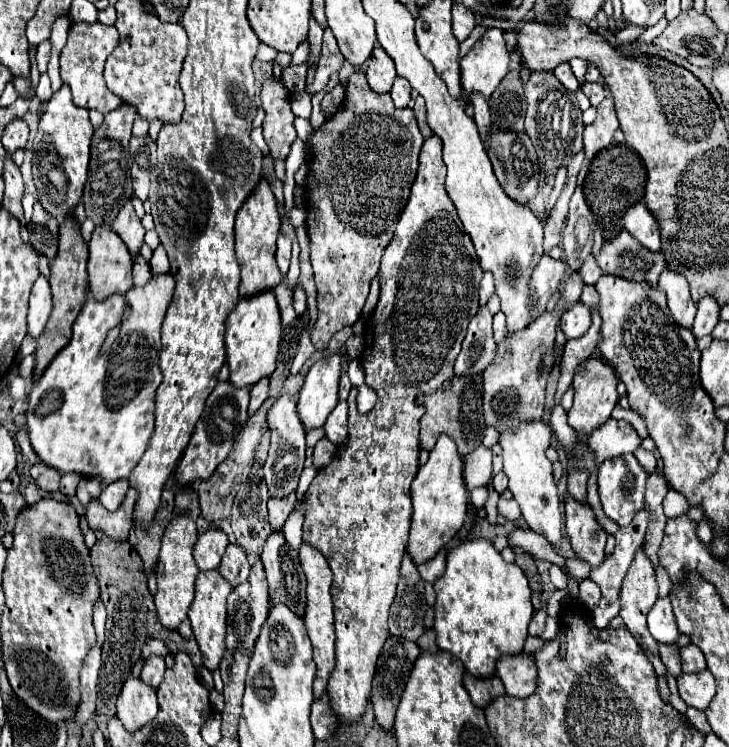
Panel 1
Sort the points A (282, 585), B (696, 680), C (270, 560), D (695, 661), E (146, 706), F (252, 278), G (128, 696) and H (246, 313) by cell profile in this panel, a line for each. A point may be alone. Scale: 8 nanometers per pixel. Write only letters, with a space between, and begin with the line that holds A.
A C
B
D
E G
F
H

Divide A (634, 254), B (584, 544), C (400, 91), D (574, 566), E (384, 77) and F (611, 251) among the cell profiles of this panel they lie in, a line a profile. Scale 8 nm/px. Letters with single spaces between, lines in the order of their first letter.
A F
B
C
D
E

